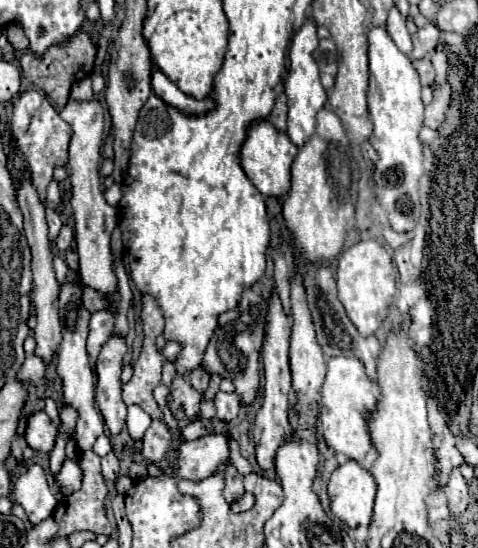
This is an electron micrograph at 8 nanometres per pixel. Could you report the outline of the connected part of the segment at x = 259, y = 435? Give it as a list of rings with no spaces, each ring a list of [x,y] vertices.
[[[272,294],[270,298],[270,312],[268,312],[268,332],[262,346],[262,360],[264,360],[264,402],[262,408],[256,414],[254,424],[254,442],[256,442],[256,462],[260,470],[274,468],[274,456],[276,450],[286,440],[286,434],[290,430],[288,424],[288,410],[290,410],[289,396],[292,391],[291,371],[289,366],[289,340],[291,335],[290,319],[286,318],[278,294]]]

